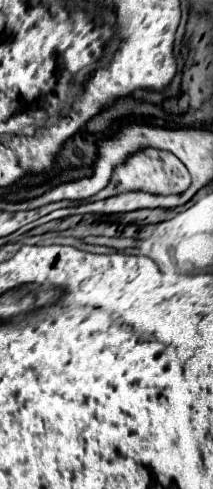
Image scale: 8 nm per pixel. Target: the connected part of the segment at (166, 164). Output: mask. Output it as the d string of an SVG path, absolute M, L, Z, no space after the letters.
M144 149L134 153L124 165L116 167L110 185L104 189L104 199L128 193L128 191L144 191L144 193L156 193L156 195L180 195L190 185L190 173L182 165L178 157L166 151L158 149Z

